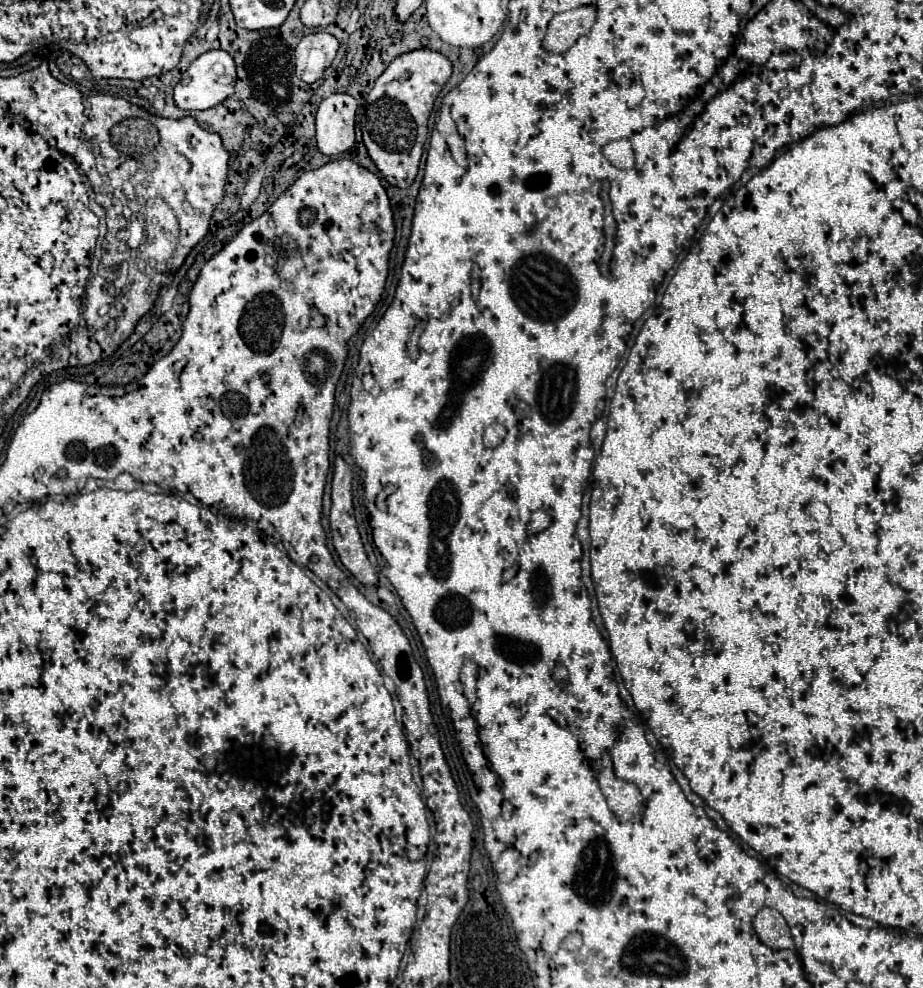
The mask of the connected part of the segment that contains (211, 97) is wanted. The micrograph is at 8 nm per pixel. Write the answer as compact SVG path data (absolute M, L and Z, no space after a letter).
M210 50L200 58L196 58L184 72L182 80L174 88L174 102L182 110L208 110L234 94L236 84L234 80L236 80L236 66L232 56L224 50Z

